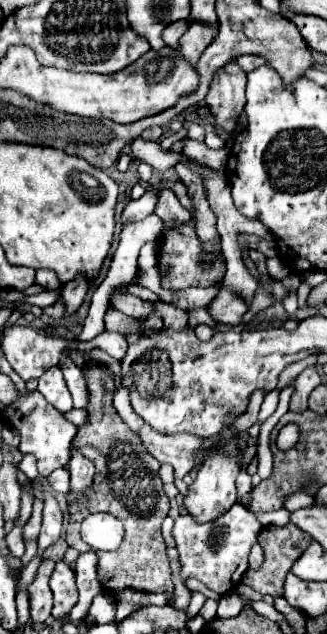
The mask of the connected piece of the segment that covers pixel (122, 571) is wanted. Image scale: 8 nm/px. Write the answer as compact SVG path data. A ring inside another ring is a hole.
M87 359L85 363L85 381L89 391L87 403L87 423L79 427L73 447L79 449L83 457L87 457L95 465L93 485L87 491L87 499L73 501L71 491L67 493L69 503L69 525L67 525L67 545L77 549L79 553L91 551L89 547L81 545L79 527L85 515L89 513L111 513L119 521L123 521L125 537L119 549L105 553L95 551L97 555L97 579L103 591L109 597L115 597L123 589L135 589L143 593L167 593L173 595L171 583L171 567L165 553L165 541L161 537L161 523L169 513L169 497L163 491L163 481L159 479L159 463L143 451L135 433L123 423L119 413L113 407L113 393L115 393L115 377L111 371L101 369L99 361Z

